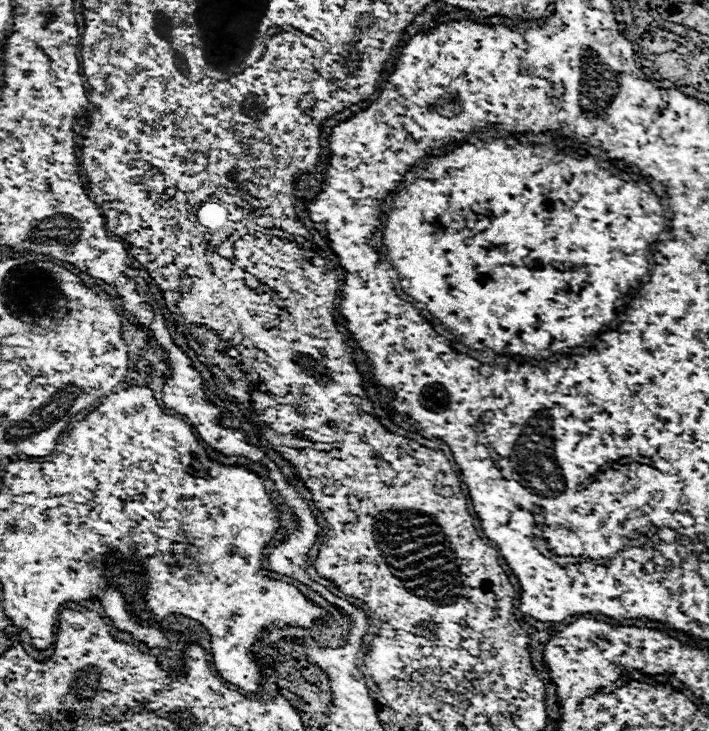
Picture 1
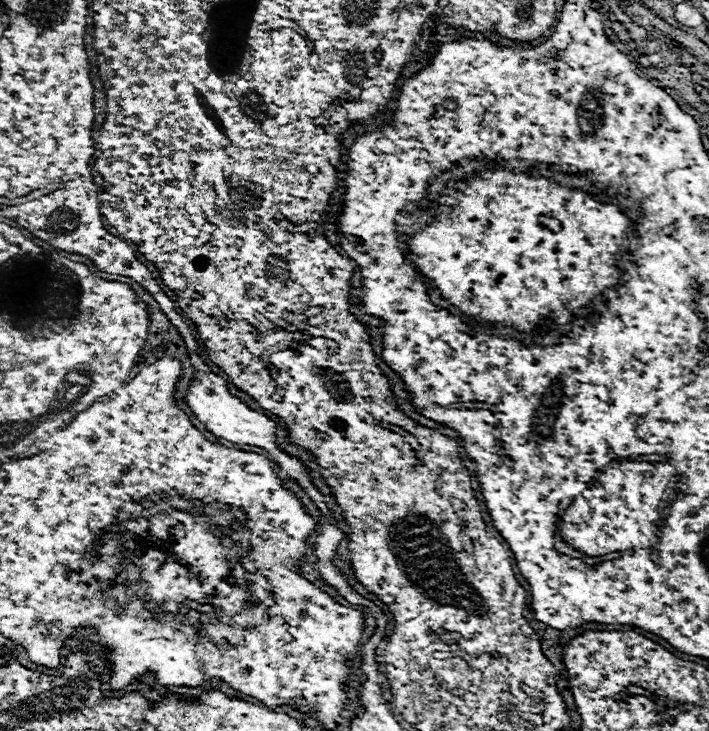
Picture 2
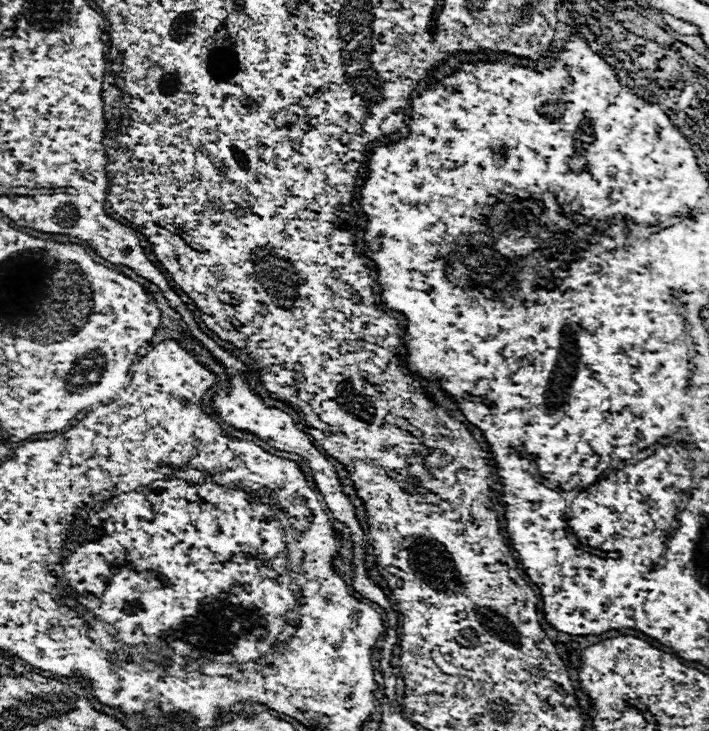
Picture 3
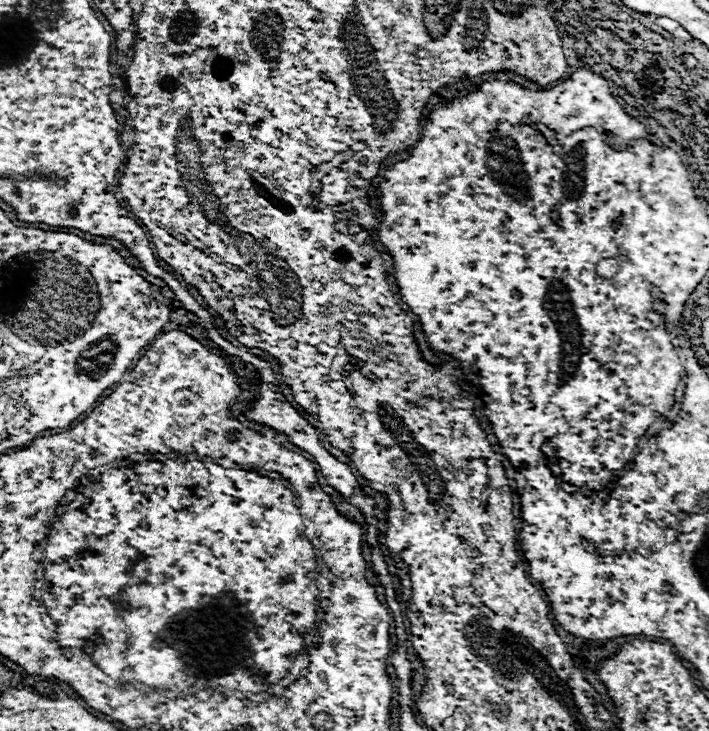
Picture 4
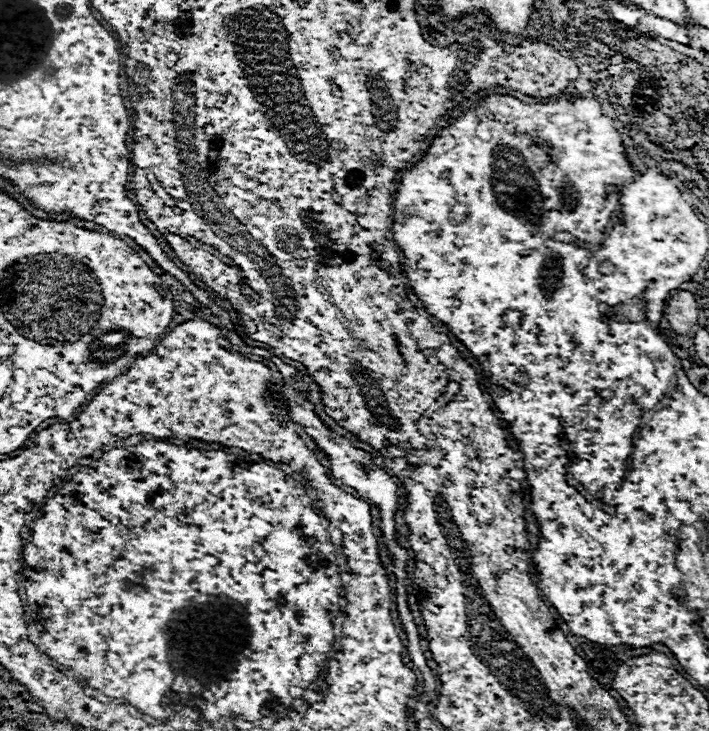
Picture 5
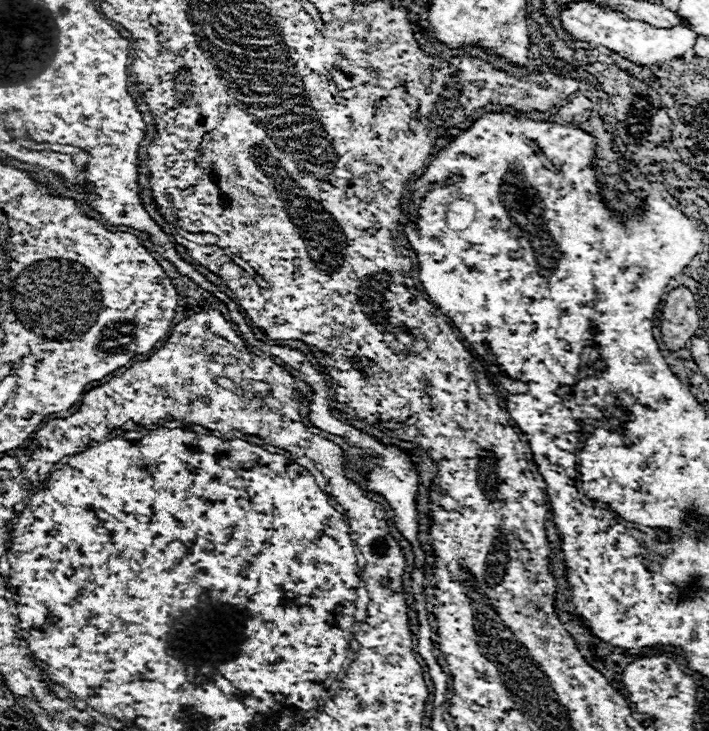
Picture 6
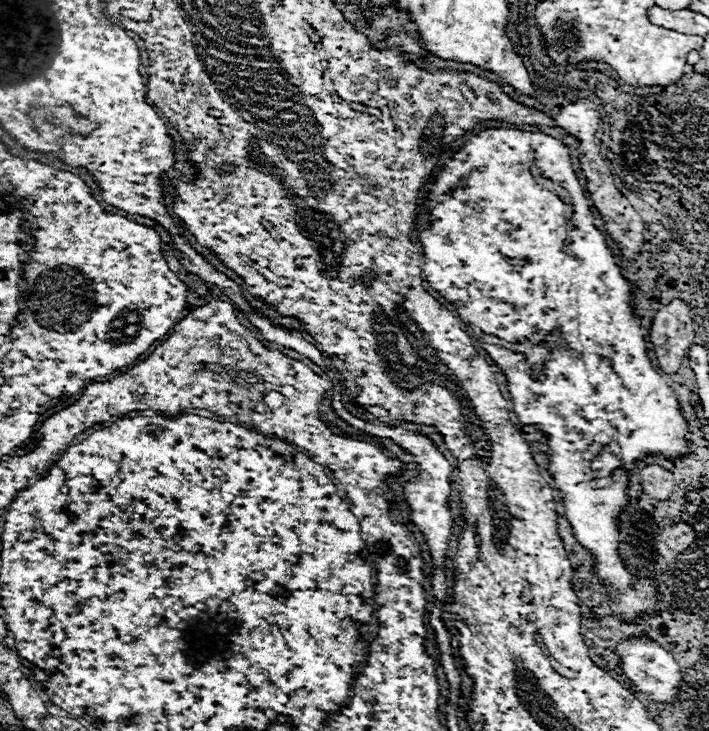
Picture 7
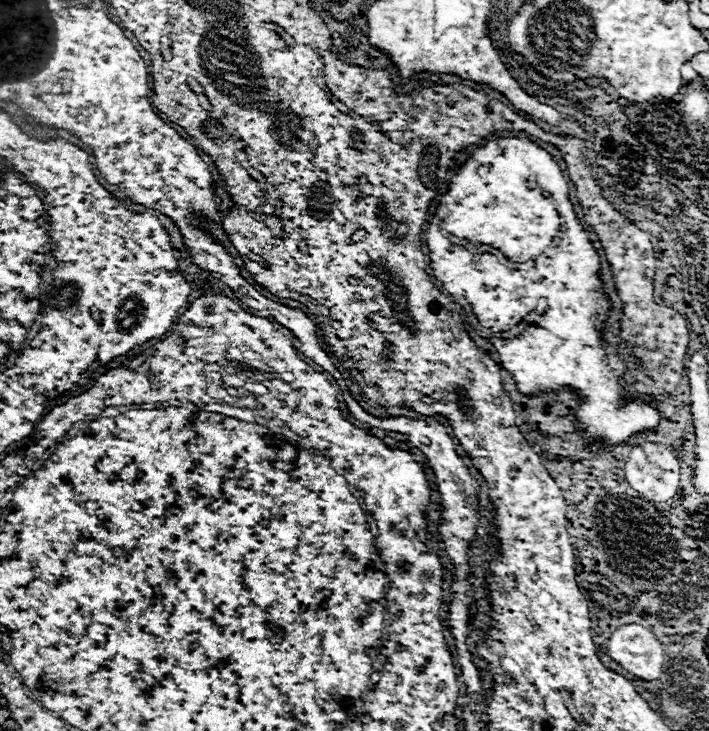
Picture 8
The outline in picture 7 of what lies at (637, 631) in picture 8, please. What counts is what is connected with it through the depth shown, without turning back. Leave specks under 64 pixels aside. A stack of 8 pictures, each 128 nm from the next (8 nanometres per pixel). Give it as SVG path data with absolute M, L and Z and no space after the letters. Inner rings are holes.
M630 634L626 640L622 640L616 648L614 654L620 658L622 672L632 680L632 684L638 688L638 692L646 694L650 700L656 702L674 702L682 672L680 666L674 662L674 658L654 640L642 636L642 634Z

